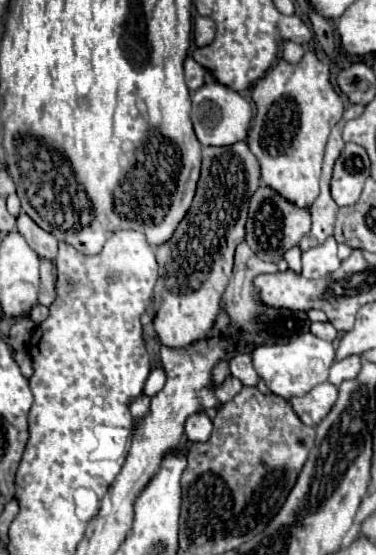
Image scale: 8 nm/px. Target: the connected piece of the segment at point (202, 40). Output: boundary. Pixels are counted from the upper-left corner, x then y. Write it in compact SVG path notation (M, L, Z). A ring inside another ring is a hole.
M197 16L195 18L195 26L193 26L193 40L197 46L207 46L211 44L215 38L215 22L211 18L205 16Z

